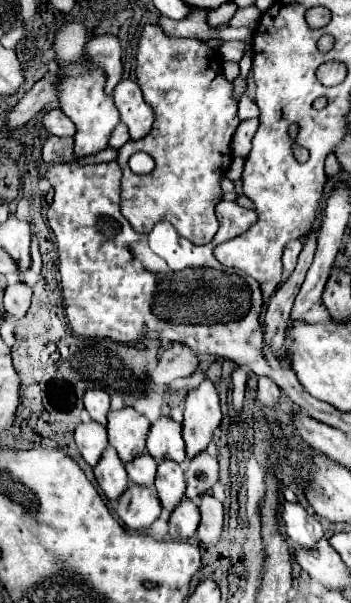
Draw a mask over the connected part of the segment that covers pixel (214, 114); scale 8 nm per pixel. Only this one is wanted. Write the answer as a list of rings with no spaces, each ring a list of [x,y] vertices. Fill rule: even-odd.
[[[158,23],[144,25],[142,35],[138,39],[136,51],[136,77],[138,85],[144,93],[144,101],[154,109],[154,129],[150,135],[138,141],[128,141],[118,149],[116,163],[120,165],[122,177],[122,215],[130,221],[134,231],[148,233],[158,221],[168,219],[176,231],[190,239],[194,245],[206,245],[214,239],[218,231],[218,219],[214,207],[222,201],[220,179],[228,171],[232,163],[230,141],[240,123],[238,119],[238,101],[234,99],[232,91],[234,85],[224,79],[222,75],[222,55],[208,47],[208,43],[198,39],[184,39],[184,37],[170,37],[162,31]],[[150,67],[158,67],[150,77]],[[144,151],[152,155],[156,167],[146,175],[136,175],[128,167],[128,157],[132,153]]]

